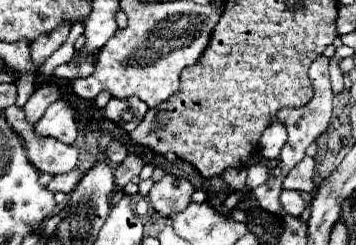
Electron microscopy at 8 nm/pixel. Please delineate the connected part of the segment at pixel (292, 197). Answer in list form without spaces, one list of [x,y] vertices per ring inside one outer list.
[[[282,191],[280,201],[282,201],[284,209],[286,209],[288,213],[292,213],[292,215],[302,215],[304,209],[308,207],[306,201],[300,197],[298,191]]]

